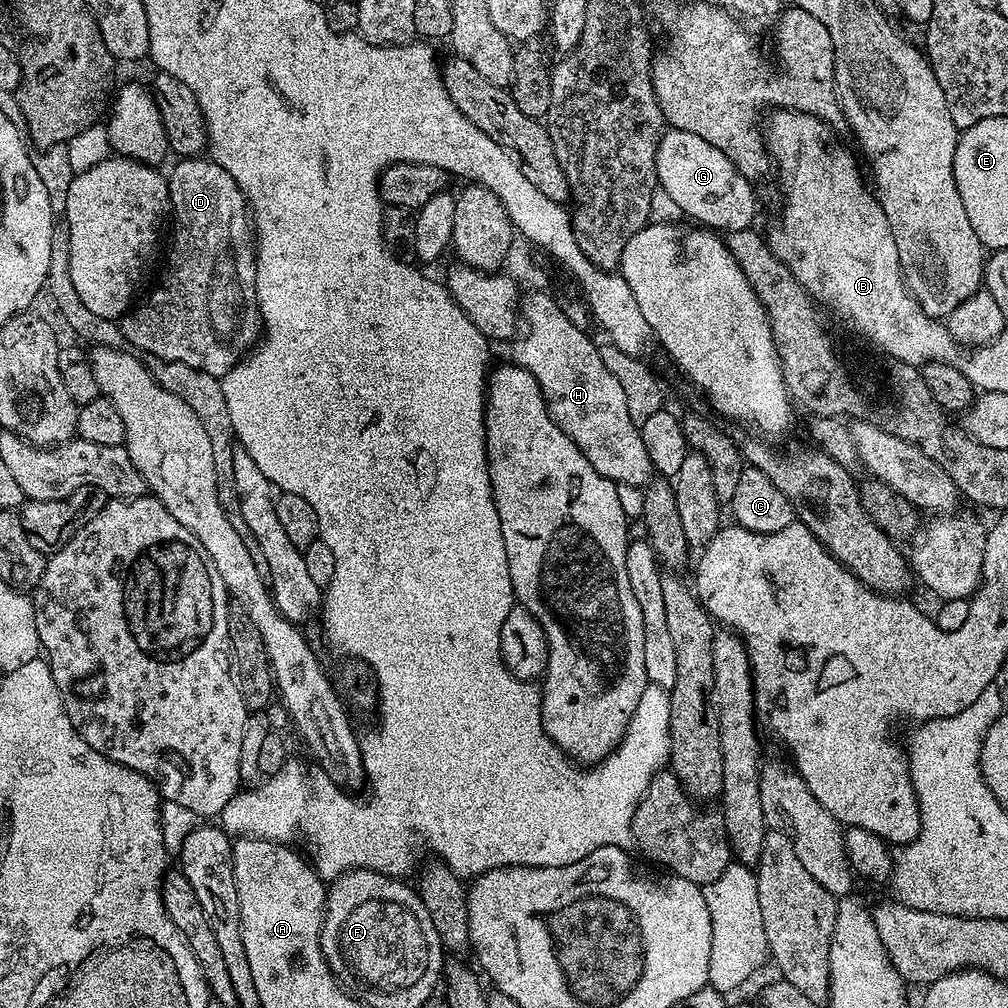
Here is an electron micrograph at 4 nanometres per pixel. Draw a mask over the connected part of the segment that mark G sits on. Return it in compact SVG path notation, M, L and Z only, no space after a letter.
M668 128L658 142L656 151L656 182L661 193L665 192L697 225L720 234L737 232L753 227L756 216L756 192L753 181L740 173L710 142L686 134L686 130Z

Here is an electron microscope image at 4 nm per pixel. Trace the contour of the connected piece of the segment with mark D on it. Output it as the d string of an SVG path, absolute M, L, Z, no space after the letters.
M180 158L172 168L172 176L167 177L168 198L170 201L170 228L172 224L172 249L168 252L168 273L164 281L148 296L148 301L135 310L129 311L122 320L122 336L133 344L131 347L137 353L149 352L156 360L169 360L170 362L182 362L186 366L194 366L194 370L202 370L206 374L223 378L226 373L245 359L246 353L253 347L261 333L260 304L256 300L256 253L254 251L254 229L250 223L248 204L244 201L242 190L238 190L238 182L222 170L211 158Z

